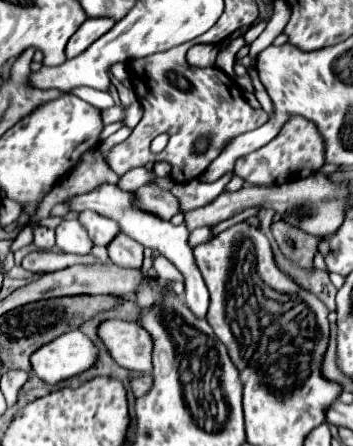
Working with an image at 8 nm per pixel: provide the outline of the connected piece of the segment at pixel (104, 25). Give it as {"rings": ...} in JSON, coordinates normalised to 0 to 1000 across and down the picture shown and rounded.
{"rings":[[[314,40],[241,45],[241,54],[229,54],[229,63],[195,85],[195,99],[184,108],[184,126],[212,130],[235,112],[246,112],[275,85],[286,85],[297,72],[309,72],[320,63],[320,54],[326,54],[326,45],[314,45]]]}

